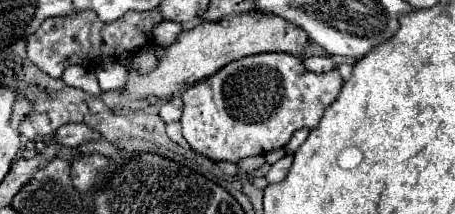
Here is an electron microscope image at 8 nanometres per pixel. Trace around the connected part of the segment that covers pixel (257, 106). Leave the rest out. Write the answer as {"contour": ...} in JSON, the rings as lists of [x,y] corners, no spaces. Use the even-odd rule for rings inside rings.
{"contour":[[[260,53],[228,63],[212,77],[190,85],[180,97],[184,101],[182,135],[190,147],[212,161],[240,161],[252,155],[266,155],[282,149],[298,129],[316,129],[324,109],[338,97],[344,81],[338,69],[312,73],[304,67],[302,58],[290,53]]]}

